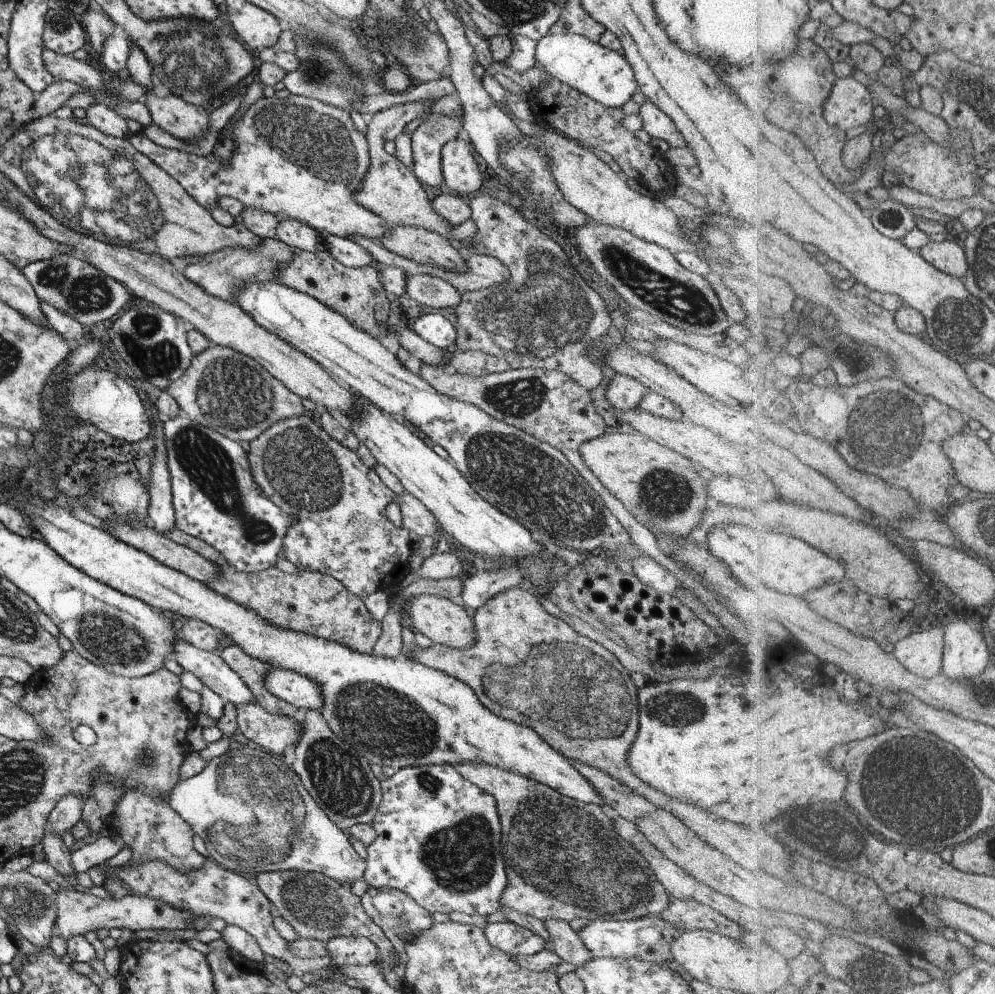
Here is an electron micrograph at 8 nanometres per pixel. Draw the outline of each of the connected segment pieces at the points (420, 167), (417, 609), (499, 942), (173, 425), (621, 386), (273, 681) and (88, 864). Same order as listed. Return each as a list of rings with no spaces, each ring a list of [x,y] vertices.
[[[428,113],[428,118],[411,134],[413,175],[419,183],[431,188],[444,188],[441,173],[441,148],[445,142],[459,136],[462,122],[457,118],[445,118]]]
[[[415,595],[408,600],[407,612],[415,632],[420,632],[432,643],[448,648],[469,648],[473,644],[473,622],[461,601],[450,601],[436,595]]]
[[[509,921],[486,924],[482,932],[493,948],[510,957],[516,954],[531,956],[545,949],[545,942],[539,936]]]
[[[183,411],[161,424],[165,436],[167,468],[171,478],[173,526],[217,550],[233,572],[251,574],[275,567],[277,558],[280,558],[283,552],[281,540],[289,524],[293,524],[293,518],[281,512],[255,484],[243,448],[238,442],[221,436],[219,432],[193,422]]]
[[[615,373],[605,388],[605,398],[617,411],[627,412],[638,407],[648,392],[637,380]]]
[[[279,667],[272,668],[263,678],[263,686],[269,694],[300,711],[320,711],[323,706],[323,696],[319,692],[319,686],[297,672]]]
[[[110,833],[108,837],[101,836],[95,842],[70,853],[71,868],[75,872],[89,873],[90,869],[104,864],[108,858],[113,858],[123,847],[119,834]]]

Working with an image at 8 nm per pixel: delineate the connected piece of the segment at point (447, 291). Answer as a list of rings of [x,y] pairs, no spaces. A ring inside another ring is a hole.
[[[424,273],[406,274],[406,293],[411,300],[431,308],[455,309],[460,298],[451,284]]]

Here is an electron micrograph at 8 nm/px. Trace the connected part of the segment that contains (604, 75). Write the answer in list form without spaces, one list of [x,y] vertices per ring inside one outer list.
[[[547,34],[539,38],[534,58],[539,69],[549,72],[558,82],[605,108],[620,108],[630,100],[637,86],[633,72],[622,55],[607,50],[601,42],[590,42],[577,34]]]

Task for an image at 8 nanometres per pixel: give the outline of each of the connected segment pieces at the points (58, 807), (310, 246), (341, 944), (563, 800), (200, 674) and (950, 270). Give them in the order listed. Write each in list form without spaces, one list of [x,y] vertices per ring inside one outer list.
[[[75,794],[61,796],[49,811],[45,828],[61,837],[63,832],[67,832],[74,824],[77,824],[83,812],[83,805],[83,796],[75,796]]]
[[[285,218],[277,224],[275,239],[289,248],[297,248],[298,251],[313,253],[326,249],[324,235],[291,218]]]
[[[338,935],[329,938],[325,943],[325,949],[333,964],[367,966],[379,959],[376,945],[360,935]]]
[[[459,762],[451,766],[464,780],[493,796],[496,803],[501,826],[500,853],[507,878],[499,898],[501,910],[507,908],[541,922],[547,918],[567,922],[574,918],[585,918],[590,922],[597,918],[632,920],[646,918],[647,914],[659,915],[665,910],[669,897],[663,886],[655,880],[655,874],[649,870],[639,852],[635,852],[629,842],[617,836],[611,824],[612,814],[604,808],[565,797],[532,779],[483,762]]]
[[[183,638],[175,640],[173,654],[170,656],[183,671],[189,671],[201,684],[215,692],[223,703],[231,702],[235,705],[255,701],[249,688],[220,656],[199,650]]]
[[[949,236],[943,241],[925,244],[919,249],[919,252],[929,264],[949,275],[964,280],[969,273],[965,247],[959,246]]]

